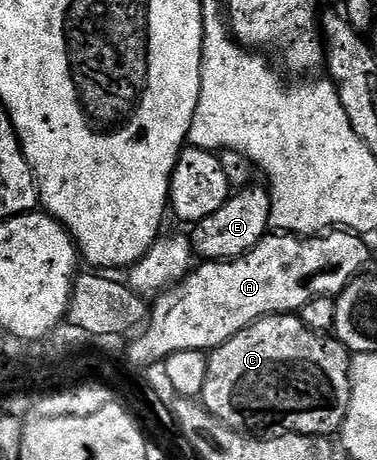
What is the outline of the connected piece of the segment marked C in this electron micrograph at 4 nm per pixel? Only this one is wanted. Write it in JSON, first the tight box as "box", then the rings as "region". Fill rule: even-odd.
{"box":[201,315,352,438],"region":[[[298,315],[266,316],[233,334],[229,342],[208,355],[201,403],[222,424],[256,438],[290,432],[331,438],[345,422],[351,397],[351,358],[352,353],[334,335],[309,330]]]}

